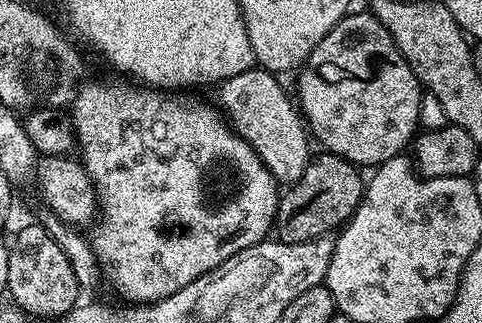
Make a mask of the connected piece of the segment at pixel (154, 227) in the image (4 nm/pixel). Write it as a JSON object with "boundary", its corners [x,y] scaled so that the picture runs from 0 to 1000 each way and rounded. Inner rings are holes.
{"boundary":[[[255,248],[257,254],[185,251],[166,260],[164,285],[156,291],[156,310],[143,328],[143,359],[147,387],[156,399],[160,474],[168,489],[172,526],[185,542],[197,582],[197,607],[205,613],[205,663],[185,709],[189,771],[205,808],[218,870],[224,870],[263,929],[257,935],[311,938],[342,926],[376,901],[376,889],[392,889],[400,864],[421,858],[444,833],[461,833],[463,817],[483,789],[525,765],[564,718],[571,656],[579,650],[581,563],[571,557],[568,542],[550,517],[550,505],[529,477],[529,458],[488,415],[488,402],[479,396],[452,334],[436,337],[413,313],[394,313],[392,303],[380,300],[388,294],[349,294],[328,276],[290,269],[261,248]]]}

